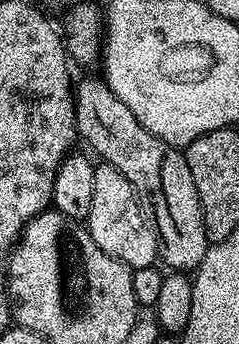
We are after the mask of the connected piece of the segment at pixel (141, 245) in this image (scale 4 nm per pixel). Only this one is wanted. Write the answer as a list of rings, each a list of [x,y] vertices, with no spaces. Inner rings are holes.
[[[95,165],[95,192],[91,195],[91,212],[87,219],[89,234],[112,258],[118,258],[133,270],[147,268],[158,261],[157,235],[147,224],[147,214],[133,189],[131,180],[119,168]]]

